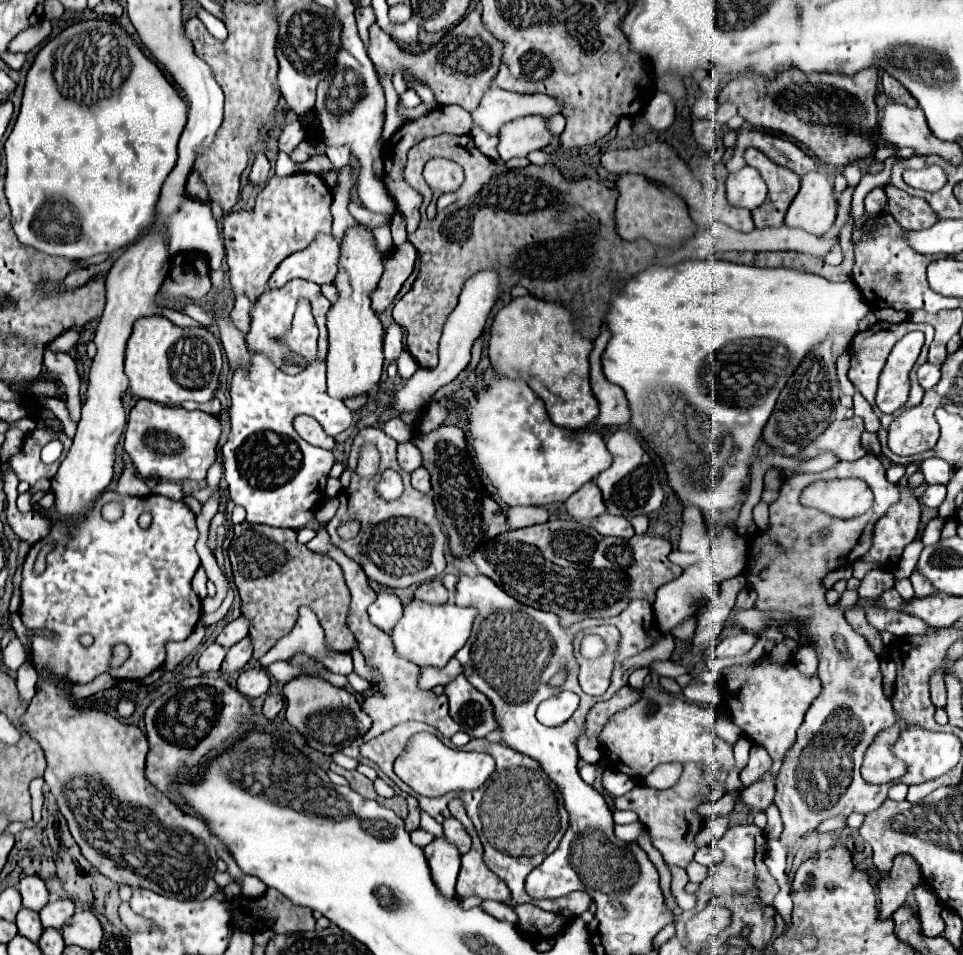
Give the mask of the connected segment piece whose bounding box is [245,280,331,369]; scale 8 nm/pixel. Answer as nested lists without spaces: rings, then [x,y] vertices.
[[[291,280],[279,290],[263,292],[263,296],[259,296],[259,302],[255,302],[253,310],[251,310],[251,330],[249,330],[247,338],[245,338],[247,346],[253,352],[269,354],[275,360],[275,364],[279,369],[289,369],[294,366],[293,364],[288,366],[284,364],[286,358],[292,354],[289,348],[281,348],[277,338],[291,328],[293,314],[295,314],[299,298],[305,298],[305,300],[311,302],[311,310],[313,310],[313,316],[315,316],[315,322],[317,322],[317,328],[319,328],[319,354],[323,356],[323,352],[327,350],[327,326],[325,326],[325,322],[327,322],[327,312],[331,308],[331,302],[321,294],[317,284],[313,284],[309,280]]]

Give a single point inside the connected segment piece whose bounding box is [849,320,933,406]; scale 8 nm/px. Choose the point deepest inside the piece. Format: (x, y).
(869, 350)

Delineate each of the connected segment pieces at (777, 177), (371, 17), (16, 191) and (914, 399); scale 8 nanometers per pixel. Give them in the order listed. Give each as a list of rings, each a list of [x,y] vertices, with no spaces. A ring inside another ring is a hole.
[[[747,148],[745,162],[759,170],[763,180],[767,182],[769,196],[763,202],[763,206],[753,210],[753,222],[755,228],[767,228],[767,226],[783,226],[785,212],[799,192],[799,176],[763,156],[763,152],[755,148]]]
[[[372,6],[358,7],[355,9],[355,18],[358,32],[363,43],[369,44],[369,27],[376,22],[376,17]]]
[[[95,18],[95,20],[77,22],[73,26],[75,26],[75,36],[67,42],[67,28],[65,28],[61,34],[57,34],[53,40],[49,40],[39,50],[39,54],[35,56],[33,66],[27,72],[23,104],[21,104],[17,122],[13,126],[13,132],[9,134],[9,138],[5,142],[5,160],[7,160],[5,194],[7,194],[9,206],[11,206],[11,214],[13,214],[11,224],[13,224],[13,230],[15,230],[21,244],[31,246],[31,248],[35,248],[39,252],[45,252],[49,256],[65,256],[65,258],[75,258],[75,260],[77,258],[87,260],[87,258],[91,258],[95,254],[115,252],[115,250],[123,248],[125,244],[133,242],[143,230],[147,230],[151,226],[151,222],[155,218],[155,202],[159,198],[159,190],[161,190],[167,174],[173,170],[173,166],[177,162],[177,142],[179,142],[179,136],[181,136],[181,132],[185,128],[189,108],[187,108],[187,102],[175,90],[175,86],[161,72],[161,68],[143,54],[143,50],[135,44],[135,40],[117,22]],[[109,24],[115,24],[115,28],[117,28],[115,34],[109,32]]]
[[[913,376],[913,380],[911,380],[911,390],[909,390],[909,398],[907,398],[907,404],[905,406],[917,406],[921,400],[923,400],[923,388],[917,384],[917,380],[915,380],[915,376]]]

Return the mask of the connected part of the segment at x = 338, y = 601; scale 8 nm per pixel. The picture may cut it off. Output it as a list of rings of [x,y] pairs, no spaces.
[[[235,524],[235,536],[229,546],[233,578],[241,596],[241,612],[251,620],[249,636],[253,640],[253,658],[263,656],[273,644],[291,632],[297,622],[297,608],[309,606],[323,630],[327,646],[335,652],[353,652],[357,642],[345,626],[349,590],[343,570],[329,556],[307,550],[297,542],[297,532],[285,528],[267,528],[255,524]]]

